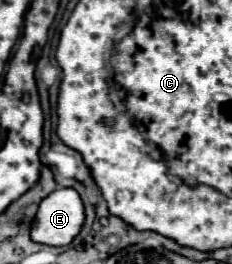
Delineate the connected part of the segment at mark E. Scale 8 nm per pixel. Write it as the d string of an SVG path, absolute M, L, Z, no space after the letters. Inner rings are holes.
M55 189L47 195L31 225L31 237L35 243L63 247L73 241L81 231L85 211L81 197L75 189Z

